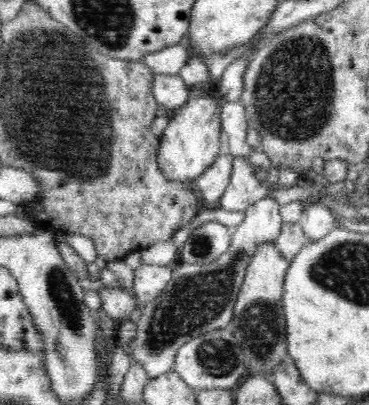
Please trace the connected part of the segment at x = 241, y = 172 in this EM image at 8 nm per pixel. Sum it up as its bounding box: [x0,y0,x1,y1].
[218,156,270,211]

